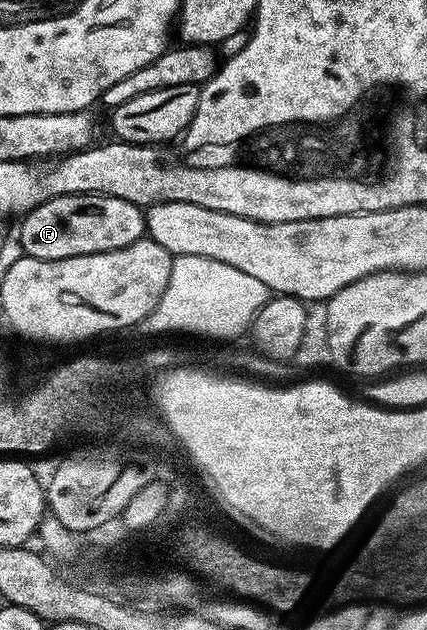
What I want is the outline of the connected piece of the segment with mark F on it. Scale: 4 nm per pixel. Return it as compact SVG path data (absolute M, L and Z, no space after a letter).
M72 194L57 196L46 200L21 217L16 239L22 243L25 255L41 260L63 260L76 258L84 254L100 254L108 250L120 250L132 242L143 239L146 232L146 218L143 209L132 202L124 202L124 198L111 196L93 196L92 194Z

